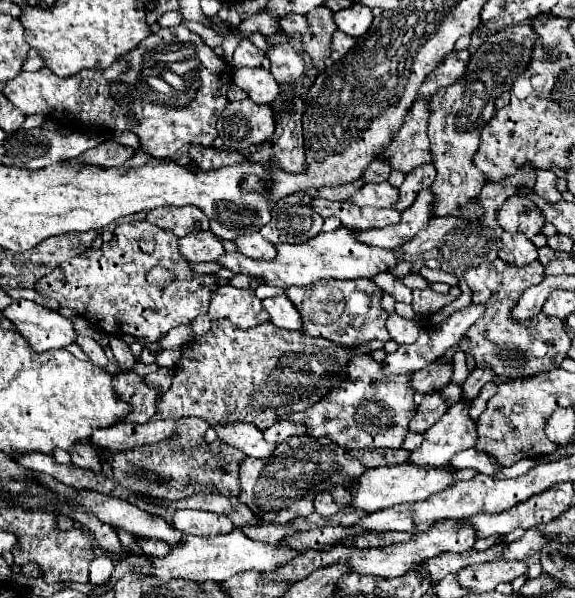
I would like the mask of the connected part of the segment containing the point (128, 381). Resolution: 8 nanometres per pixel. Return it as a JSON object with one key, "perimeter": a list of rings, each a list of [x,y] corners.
{"perimeter":[[[133,370],[121,372],[113,376],[113,390],[119,394],[121,400],[129,402],[133,406],[131,416],[127,416],[127,422],[149,422],[151,416],[155,416],[155,398],[163,396],[159,388],[153,388],[145,382],[143,376],[135,374]]]}

